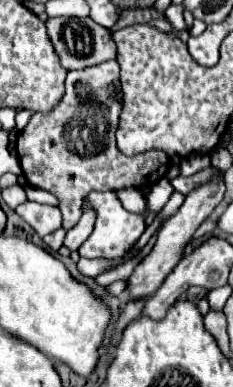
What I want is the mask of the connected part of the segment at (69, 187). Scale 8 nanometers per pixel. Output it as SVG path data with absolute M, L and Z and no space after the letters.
M106 61L80 71L68 71L66 95L52 113L34 113L16 139L16 155L30 185L50 191L60 199L62 227L70 229L80 219L84 195L90 191L118 191L122 187L150 187L160 181L170 159L162 151L146 151L138 157L124 157L116 149L114 131L120 115L118 63Z

